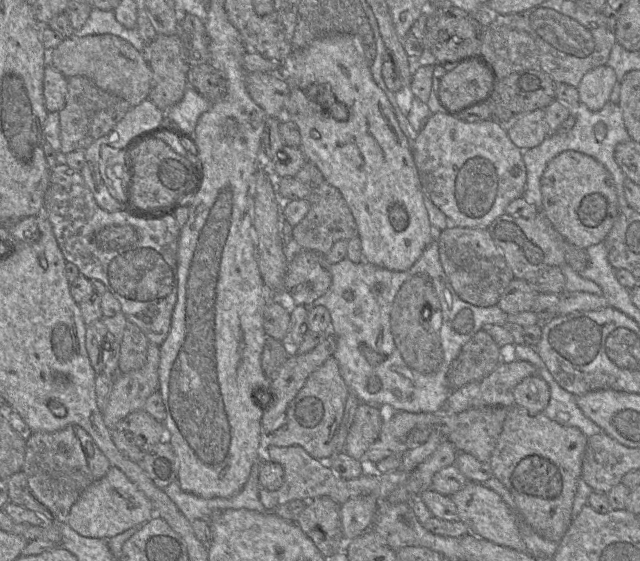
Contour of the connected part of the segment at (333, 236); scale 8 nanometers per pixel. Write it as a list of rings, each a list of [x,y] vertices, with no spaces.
[[[325,181],[313,188],[308,197],[309,210],[304,218],[292,227],[292,238],[303,250],[326,255],[339,240],[350,240],[358,236],[355,219],[340,191]]]

